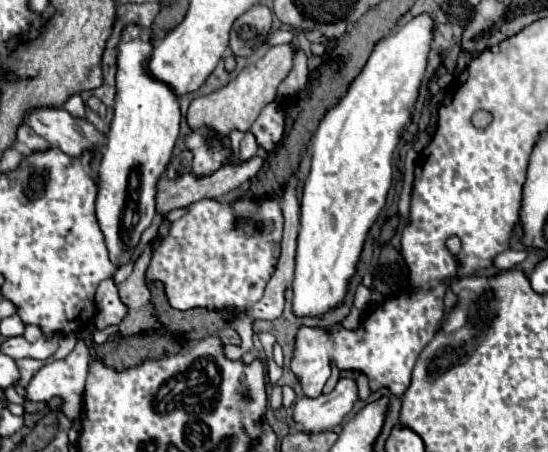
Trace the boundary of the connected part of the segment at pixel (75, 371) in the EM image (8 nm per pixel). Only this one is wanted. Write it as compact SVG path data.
M78 340L72 354L68 354L64 360L54 360L42 366L32 382L26 386L26 400L32 402L48 402L54 396L60 396L64 400L62 412L74 414L74 402L78 402L78 414L82 404L82 390L86 382L90 366L88 348L82 340Z

